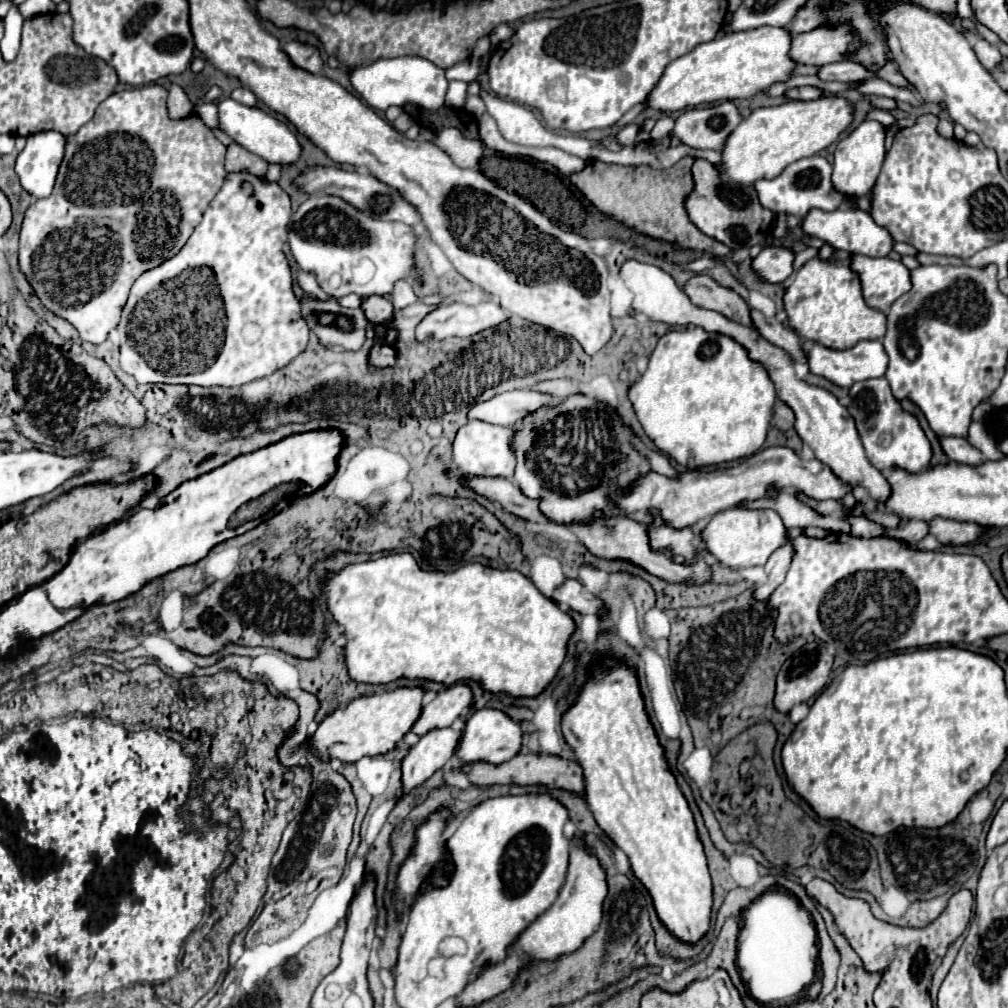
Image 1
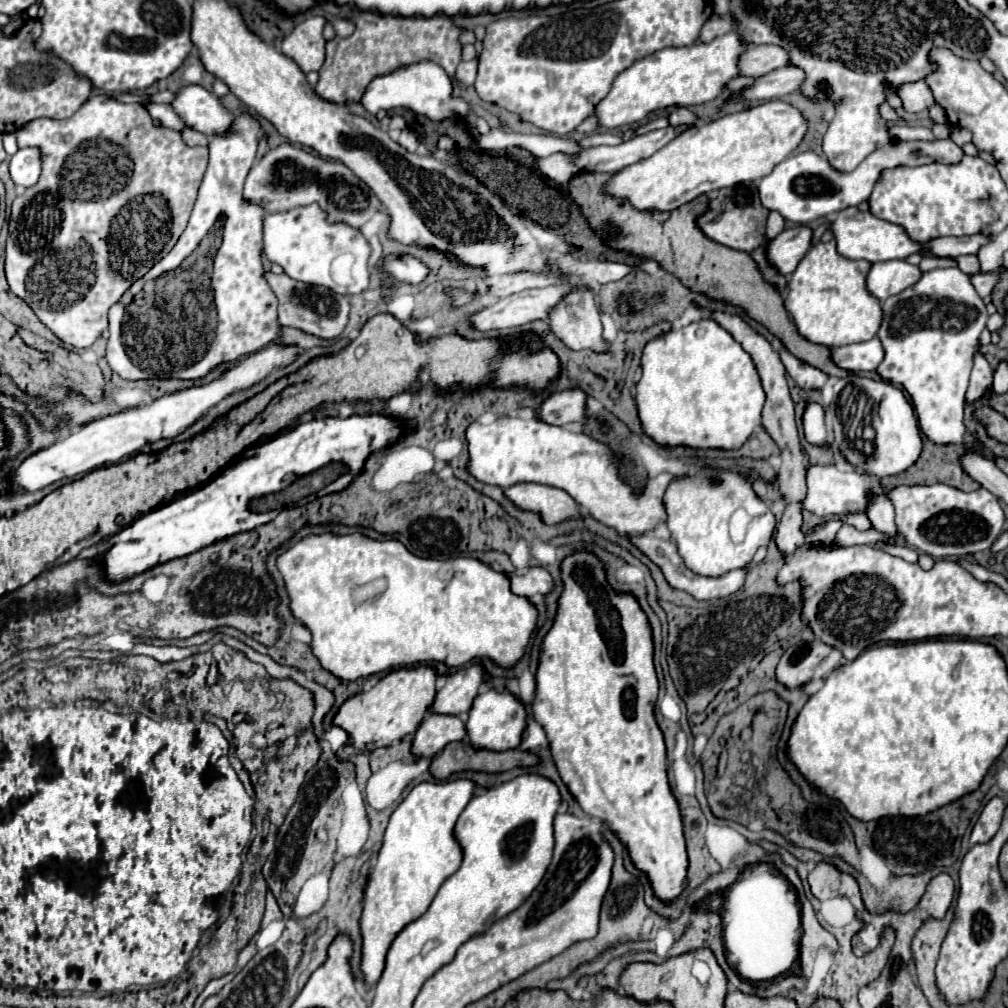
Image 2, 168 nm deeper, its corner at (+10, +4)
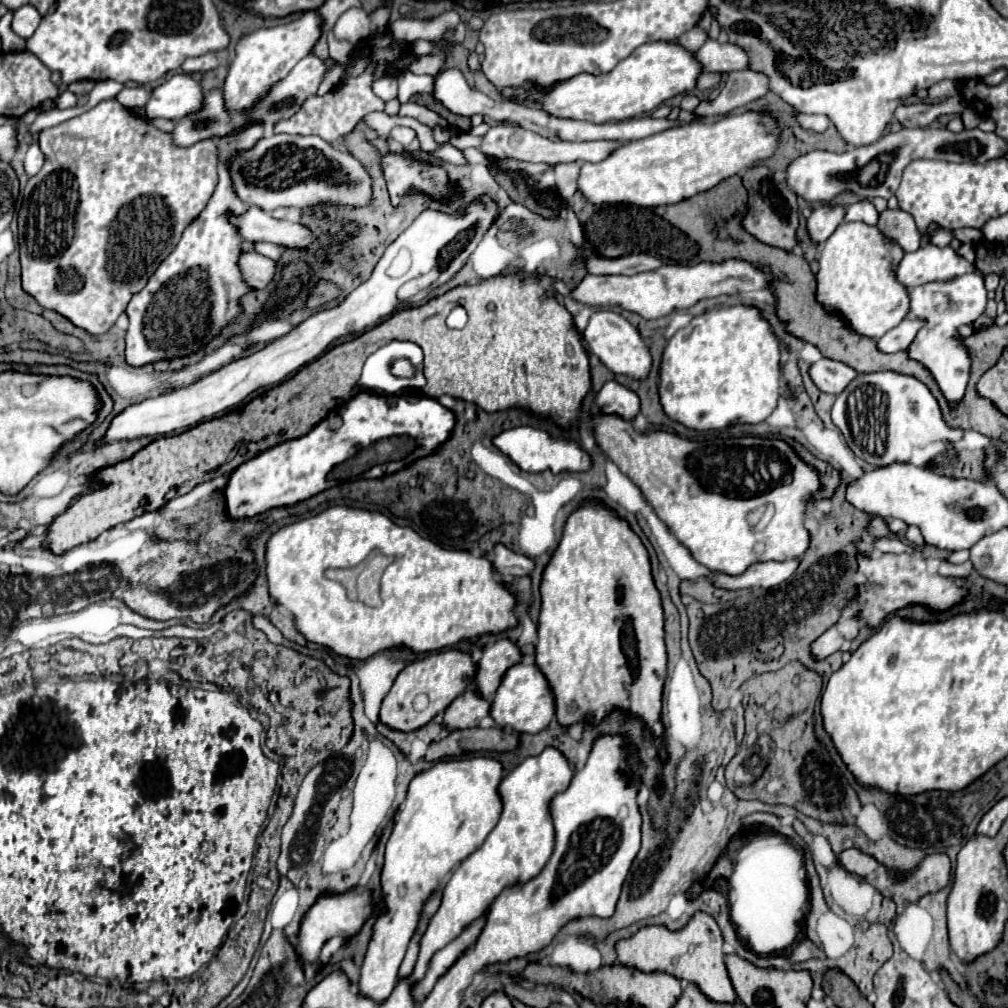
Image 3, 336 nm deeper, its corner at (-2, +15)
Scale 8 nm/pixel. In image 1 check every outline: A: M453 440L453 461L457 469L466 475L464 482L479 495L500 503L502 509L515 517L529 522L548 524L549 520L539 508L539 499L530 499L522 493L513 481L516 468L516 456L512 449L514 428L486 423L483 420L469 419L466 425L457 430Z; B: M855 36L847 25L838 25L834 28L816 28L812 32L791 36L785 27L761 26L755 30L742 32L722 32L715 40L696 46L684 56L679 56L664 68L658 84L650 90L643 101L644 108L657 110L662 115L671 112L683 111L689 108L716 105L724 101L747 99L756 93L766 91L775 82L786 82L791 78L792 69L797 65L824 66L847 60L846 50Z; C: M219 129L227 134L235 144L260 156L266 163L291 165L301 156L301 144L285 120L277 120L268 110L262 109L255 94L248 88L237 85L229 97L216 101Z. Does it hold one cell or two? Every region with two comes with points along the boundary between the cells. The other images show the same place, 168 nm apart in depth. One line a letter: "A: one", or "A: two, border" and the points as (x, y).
A: two, border (466, 478), (469, 476), (500, 476), (512, 481)
B: two, border (793, 37), (789, 45), (788, 56), (797, 64)
C: two, border (229, 97), (231, 96), (245, 105), (258, 105)

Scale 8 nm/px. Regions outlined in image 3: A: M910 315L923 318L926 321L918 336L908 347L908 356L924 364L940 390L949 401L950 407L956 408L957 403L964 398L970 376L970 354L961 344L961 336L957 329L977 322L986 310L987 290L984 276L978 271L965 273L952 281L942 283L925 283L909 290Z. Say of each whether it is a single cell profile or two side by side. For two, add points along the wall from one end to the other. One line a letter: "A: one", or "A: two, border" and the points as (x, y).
A: one

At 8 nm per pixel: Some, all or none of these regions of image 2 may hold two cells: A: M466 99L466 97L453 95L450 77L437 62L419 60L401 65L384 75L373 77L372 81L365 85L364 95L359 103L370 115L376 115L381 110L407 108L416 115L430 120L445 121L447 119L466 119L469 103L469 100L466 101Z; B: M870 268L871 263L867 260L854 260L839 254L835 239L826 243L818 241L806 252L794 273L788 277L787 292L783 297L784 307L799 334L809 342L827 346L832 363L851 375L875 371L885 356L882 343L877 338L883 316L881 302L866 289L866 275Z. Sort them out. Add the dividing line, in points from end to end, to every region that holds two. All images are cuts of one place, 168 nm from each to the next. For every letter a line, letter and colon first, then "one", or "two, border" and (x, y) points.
A: one
B: two, border (876, 337), (852, 342), (829, 349)

